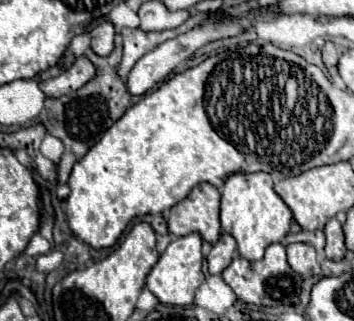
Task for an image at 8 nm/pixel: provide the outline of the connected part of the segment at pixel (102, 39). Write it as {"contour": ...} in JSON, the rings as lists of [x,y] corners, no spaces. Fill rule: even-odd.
{"contour":[[[103,20],[97,26],[93,26],[93,30],[89,32],[91,36],[91,48],[93,52],[101,54],[101,56],[109,56],[113,50],[113,38],[115,38],[115,28],[111,22]]]}

